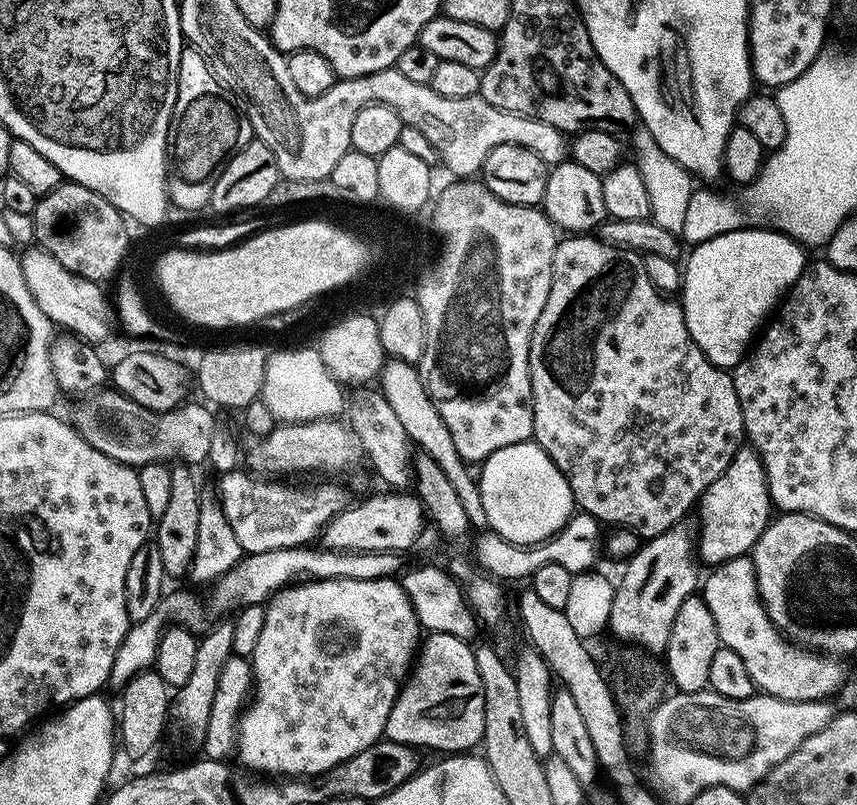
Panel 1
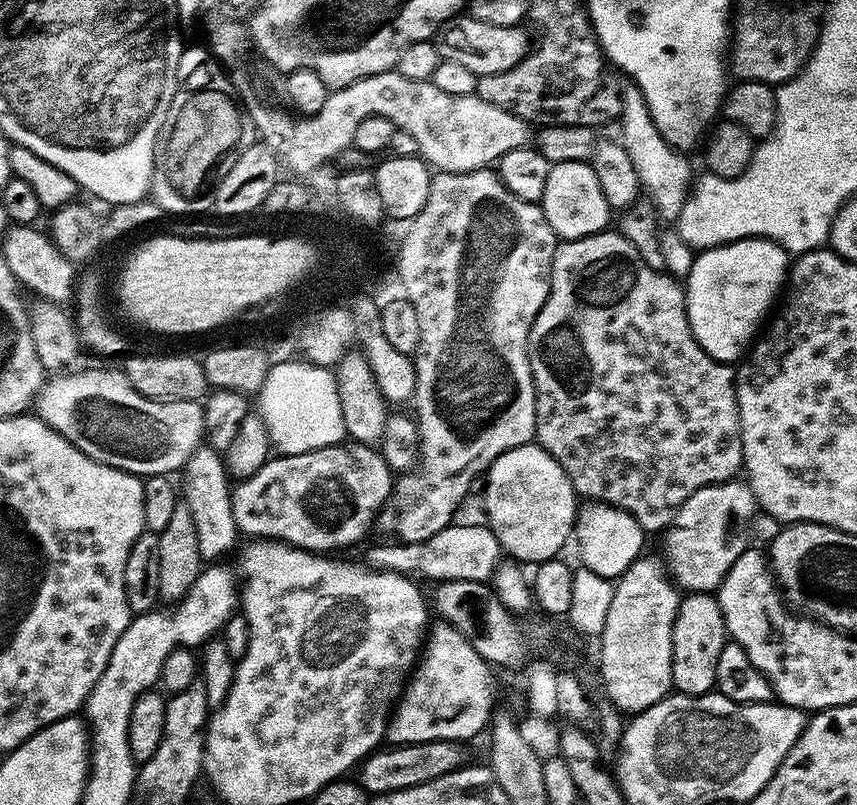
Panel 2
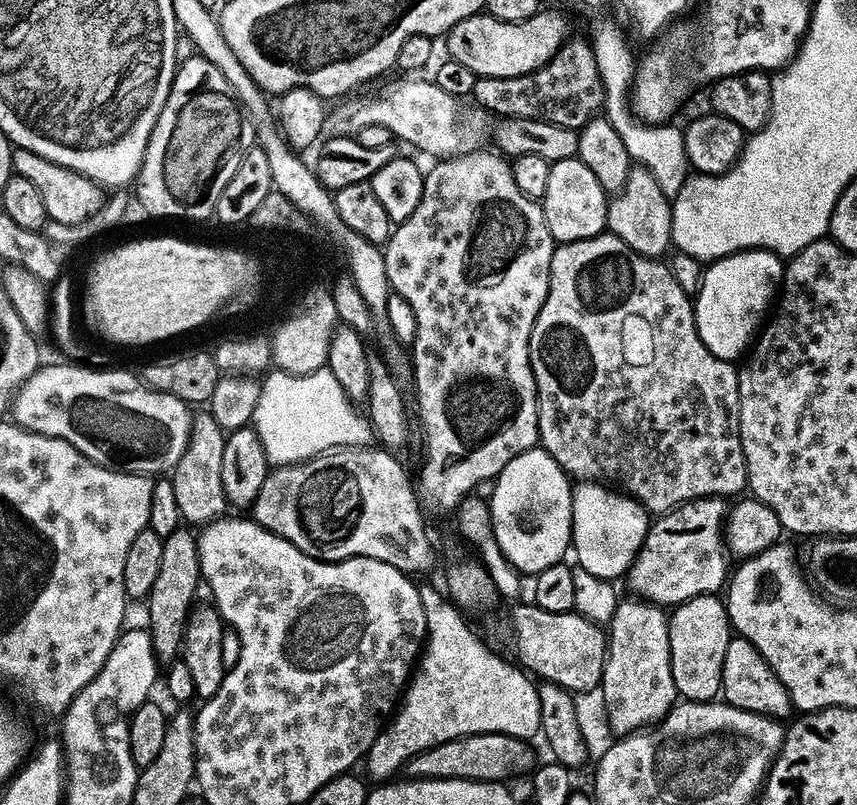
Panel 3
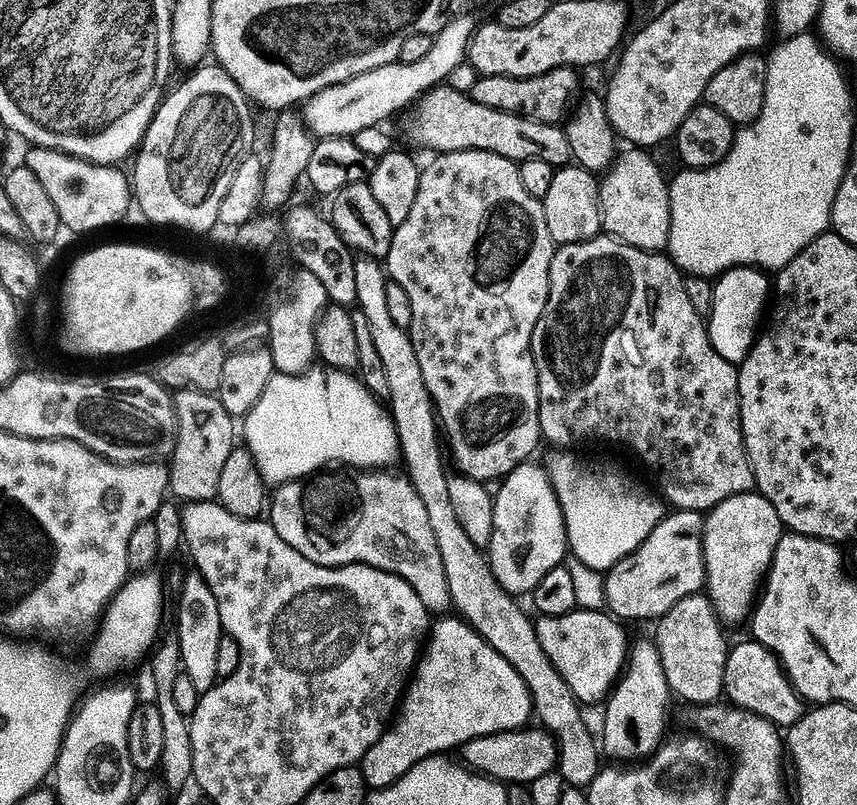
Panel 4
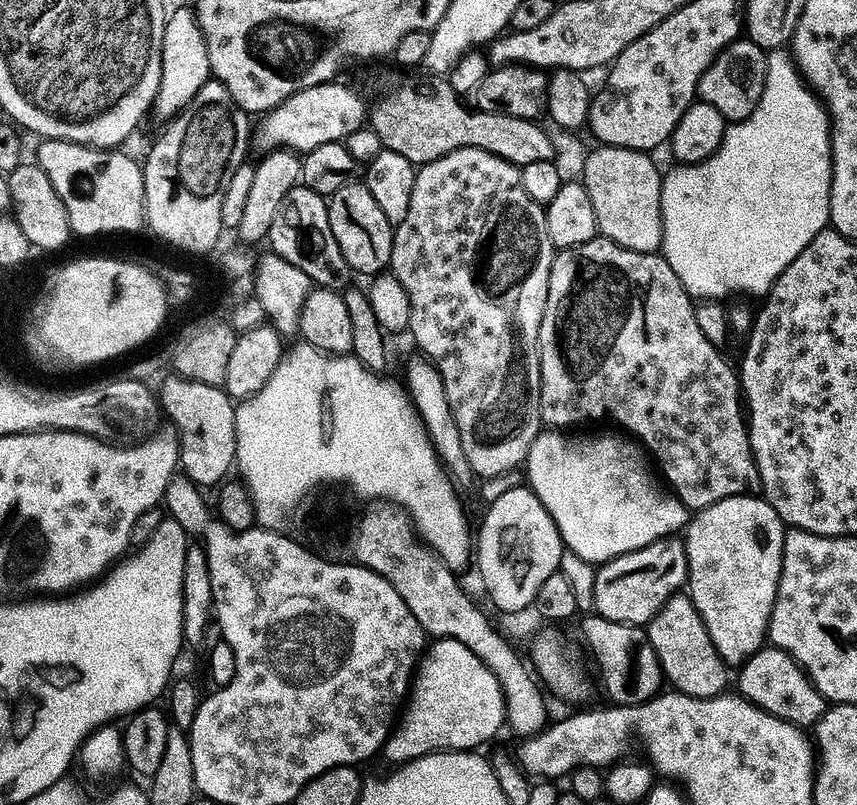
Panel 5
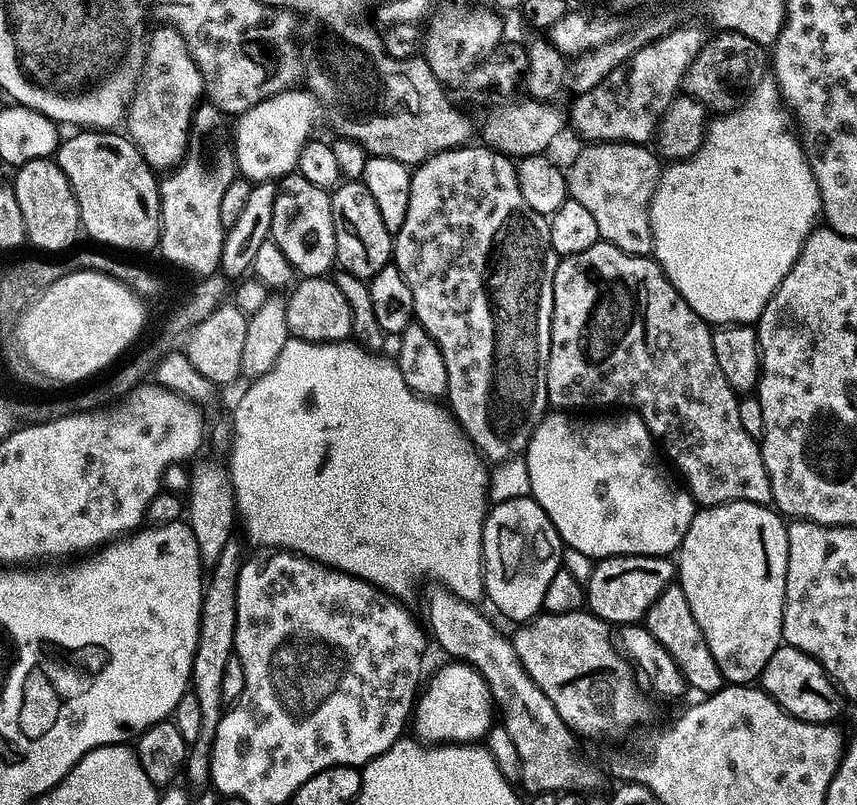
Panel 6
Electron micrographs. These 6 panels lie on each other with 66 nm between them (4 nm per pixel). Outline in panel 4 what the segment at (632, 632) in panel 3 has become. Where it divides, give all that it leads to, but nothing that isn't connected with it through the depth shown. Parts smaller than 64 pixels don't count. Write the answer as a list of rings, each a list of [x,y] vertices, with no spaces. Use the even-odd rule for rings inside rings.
[[[651,639],[640,640],[631,645],[630,655],[624,674],[612,689],[611,696],[603,709],[605,730],[602,735],[602,752],[612,762],[644,762],[656,755],[656,751],[665,743],[664,731],[668,728],[668,707],[674,703],[670,686],[666,682],[666,670],[662,670],[662,658]]]

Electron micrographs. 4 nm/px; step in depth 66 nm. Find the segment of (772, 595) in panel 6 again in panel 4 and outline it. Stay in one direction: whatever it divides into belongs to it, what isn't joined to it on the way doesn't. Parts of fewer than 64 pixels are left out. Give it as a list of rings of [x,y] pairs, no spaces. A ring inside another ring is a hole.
[[[757,492],[728,498],[707,515],[704,527],[706,594],[723,623],[738,624],[751,617],[778,542],[785,534],[778,510]]]

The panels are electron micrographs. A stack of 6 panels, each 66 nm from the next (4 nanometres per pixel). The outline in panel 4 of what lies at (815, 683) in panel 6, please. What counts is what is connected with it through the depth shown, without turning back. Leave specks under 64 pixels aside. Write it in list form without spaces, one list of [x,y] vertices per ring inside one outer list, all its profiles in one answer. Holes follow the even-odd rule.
[[[755,640],[742,642],[729,651],[724,691],[735,707],[762,717],[782,730],[793,728],[808,711],[807,703],[789,682],[780,660]]]

